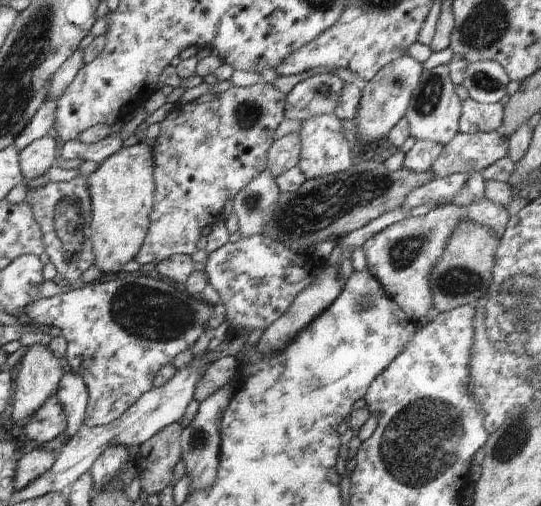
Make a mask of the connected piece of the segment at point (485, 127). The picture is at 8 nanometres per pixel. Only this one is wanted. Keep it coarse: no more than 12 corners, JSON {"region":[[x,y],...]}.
{"region":[[461,103],[459,133],[491,133],[503,123],[499,103]]}

